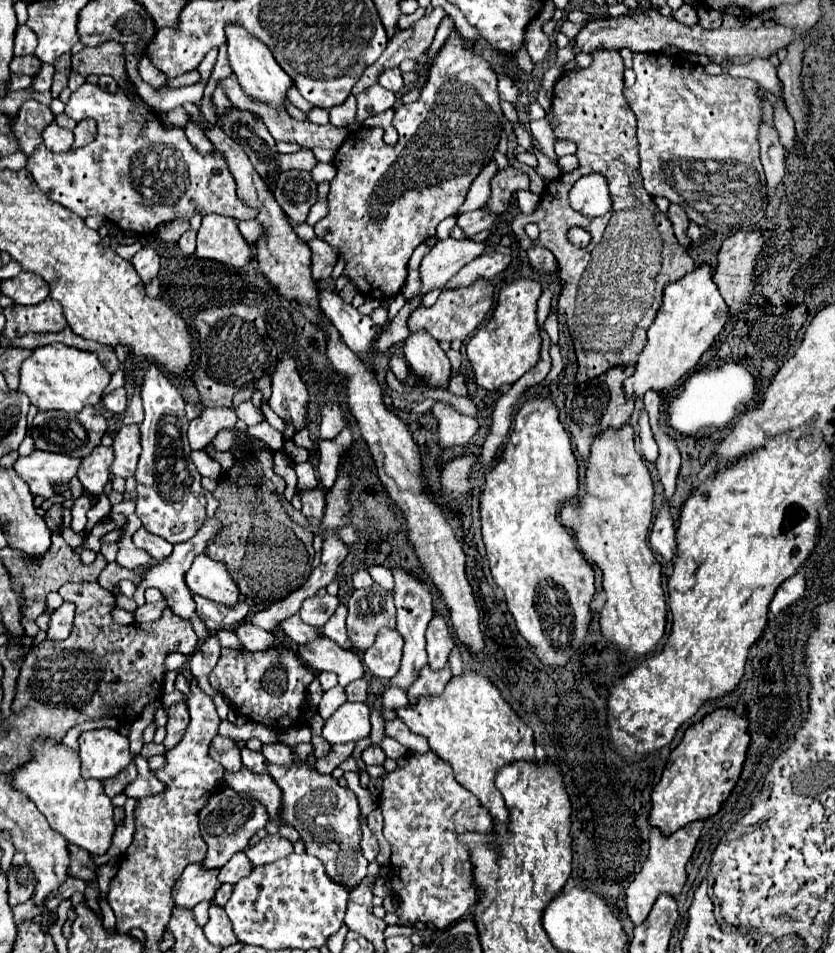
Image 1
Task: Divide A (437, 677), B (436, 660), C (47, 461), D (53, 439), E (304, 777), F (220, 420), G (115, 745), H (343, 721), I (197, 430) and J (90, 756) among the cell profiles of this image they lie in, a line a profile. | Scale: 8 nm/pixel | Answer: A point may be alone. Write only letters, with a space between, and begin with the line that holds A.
A
B
C
D
E
F I
G J
H

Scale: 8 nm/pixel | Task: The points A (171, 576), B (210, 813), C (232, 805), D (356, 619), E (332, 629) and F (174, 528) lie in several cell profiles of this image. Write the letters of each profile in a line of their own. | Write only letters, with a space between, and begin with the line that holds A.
A
B C
D
E
F

